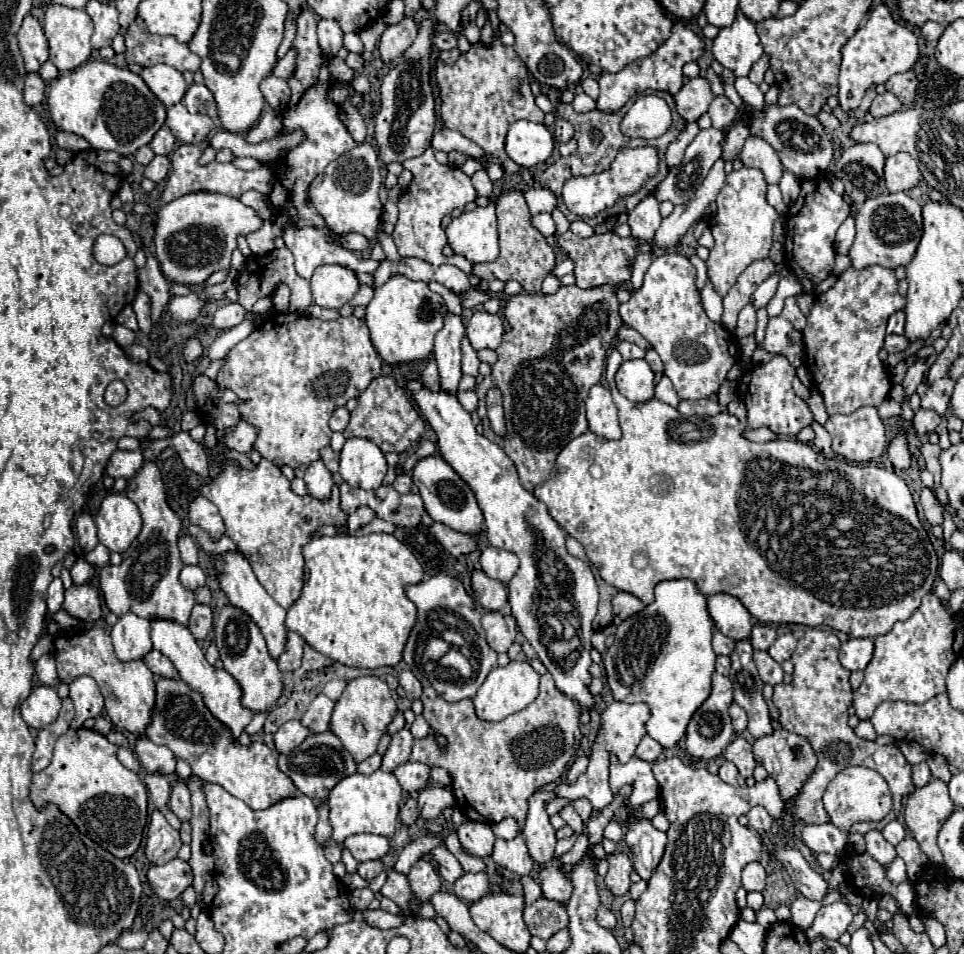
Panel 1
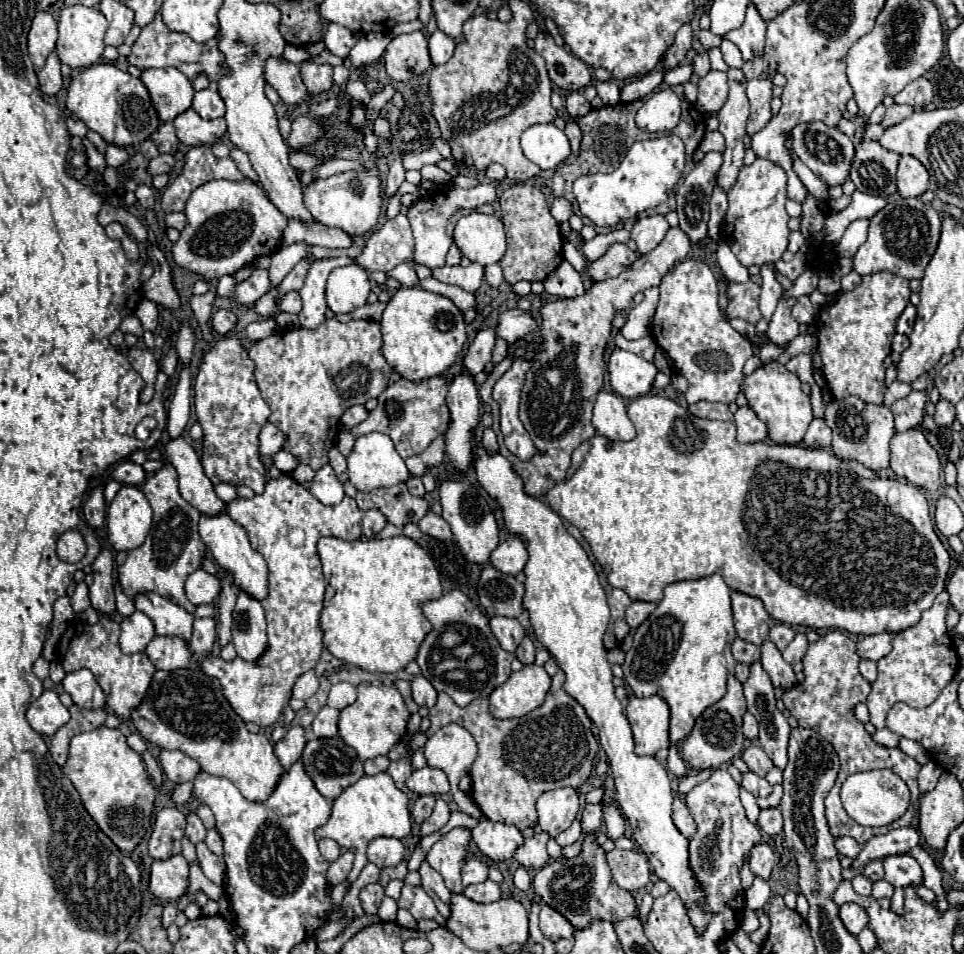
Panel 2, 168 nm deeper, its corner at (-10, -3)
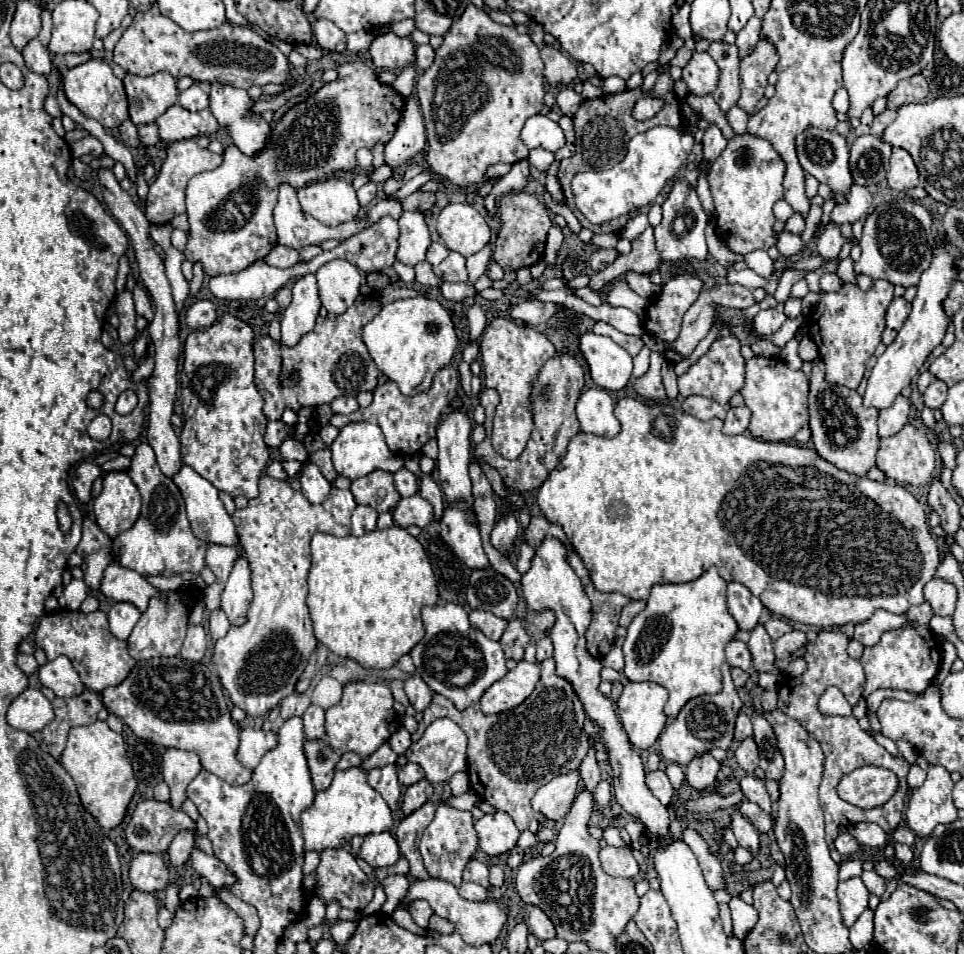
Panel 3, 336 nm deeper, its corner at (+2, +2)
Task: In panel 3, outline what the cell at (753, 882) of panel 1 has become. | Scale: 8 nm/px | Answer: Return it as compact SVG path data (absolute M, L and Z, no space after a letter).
M737 810L733 812L731 828L733 828L733 834L741 848L749 850L751 854L759 852L759 830L745 816L741 816Z

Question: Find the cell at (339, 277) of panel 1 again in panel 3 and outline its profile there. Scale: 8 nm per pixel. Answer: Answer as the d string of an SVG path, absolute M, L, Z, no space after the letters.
M331 260L317 270L319 298L329 314L343 314L359 296L361 274L347 260Z

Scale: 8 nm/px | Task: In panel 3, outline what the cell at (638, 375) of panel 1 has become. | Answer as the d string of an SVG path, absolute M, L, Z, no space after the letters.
M587 332L579 340L579 350L587 360L591 378L597 386L611 392L623 390L627 386L633 372L633 358L625 348L607 336Z

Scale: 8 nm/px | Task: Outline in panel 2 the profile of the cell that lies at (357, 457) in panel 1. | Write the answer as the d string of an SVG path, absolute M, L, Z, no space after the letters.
M367 433L355 441L353 451L347 457L349 481L355 485L357 491L373 491L377 487L393 487L397 483L405 483L409 479L409 471L405 461L397 453L393 441L383 433Z

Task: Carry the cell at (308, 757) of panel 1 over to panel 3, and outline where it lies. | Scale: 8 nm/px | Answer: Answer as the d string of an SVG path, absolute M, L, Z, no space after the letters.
M305 740L303 748L315 790L327 790L333 780L335 766L341 760L341 752L333 750L327 740Z

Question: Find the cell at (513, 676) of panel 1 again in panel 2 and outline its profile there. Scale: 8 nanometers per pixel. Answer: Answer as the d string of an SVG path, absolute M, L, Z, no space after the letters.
M525 665L489 695L489 711L495 719L523 717L545 701L549 687L551 677L543 667Z

